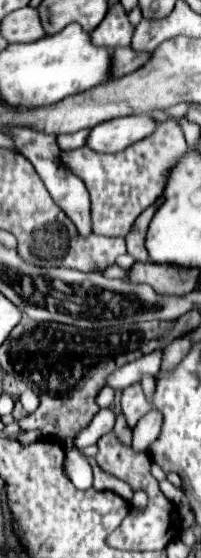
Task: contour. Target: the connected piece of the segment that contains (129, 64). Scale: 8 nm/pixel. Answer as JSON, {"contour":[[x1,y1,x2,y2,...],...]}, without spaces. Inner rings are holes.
{"contour":[[116,48,114,50,116,56,116,72,114,76,126,76,134,70,138,70,140,66,144,66,148,62,148,58,152,56,152,52,136,52,134,48]]}

